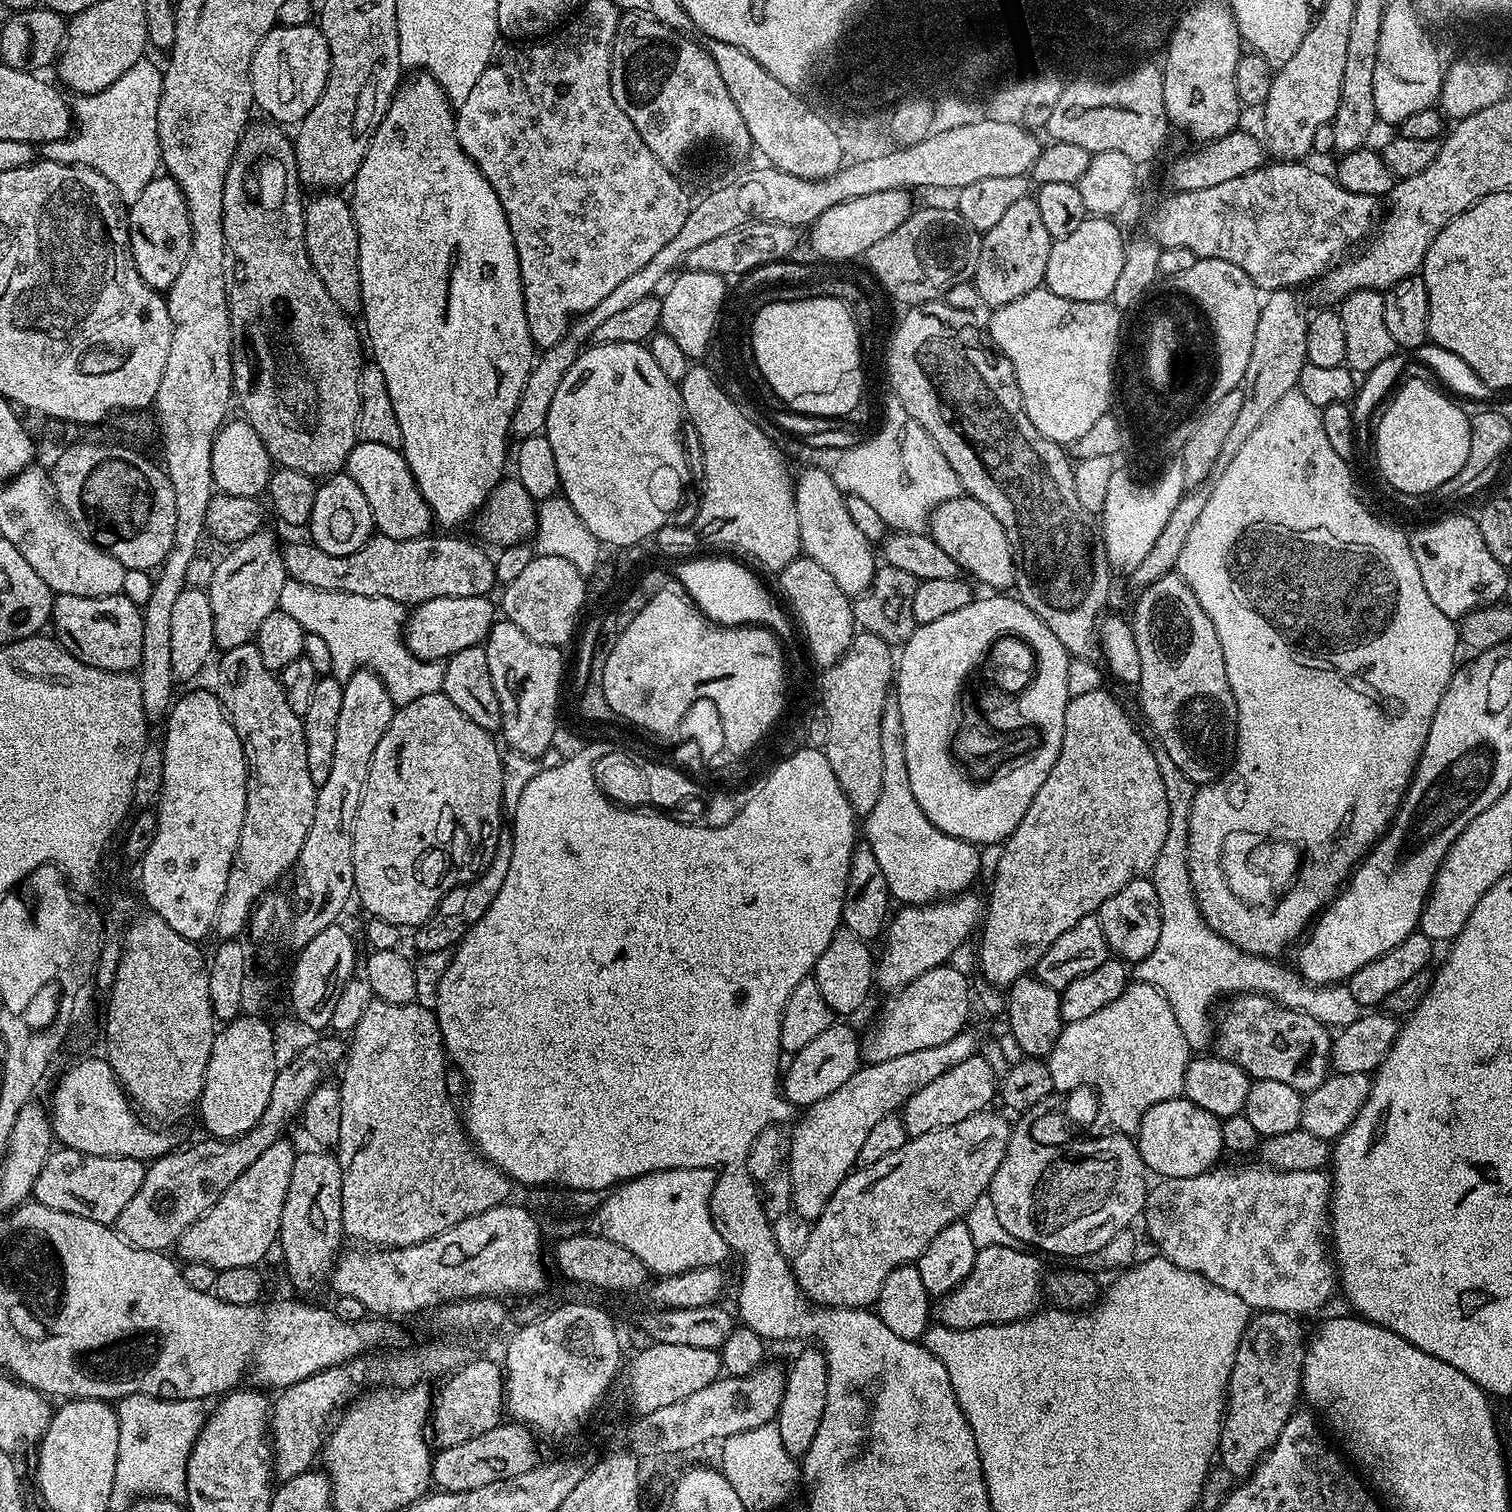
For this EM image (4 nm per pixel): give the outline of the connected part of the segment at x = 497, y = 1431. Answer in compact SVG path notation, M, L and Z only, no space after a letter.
M502 1422L494 1430L486 1430L486 1434L470 1438L470 1442L440 1448L432 1458L432 1484L445 1492L465 1492L478 1490L478 1486L490 1486L490 1482L526 1474L526 1470L535 1468L542 1460L532 1439L534 1433L531 1428L515 1422Z

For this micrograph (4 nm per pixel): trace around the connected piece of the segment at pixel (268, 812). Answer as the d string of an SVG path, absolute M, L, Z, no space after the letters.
M255 642L234 646L221 656L224 657L216 668L214 691L244 747L248 793L242 834L230 866L230 878L226 878L226 891L222 893L222 902L218 906L214 932L220 938L236 938L241 935L239 932L243 928L245 931L249 927L252 913L261 903L260 895L295 869L298 854L302 854L302 842L306 842L306 834L310 834L310 822L314 822L318 785L310 778L310 770L306 766L304 721L301 716L294 714L294 710L290 710L290 702L286 702L277 673L262 662L262 654L258 654Z

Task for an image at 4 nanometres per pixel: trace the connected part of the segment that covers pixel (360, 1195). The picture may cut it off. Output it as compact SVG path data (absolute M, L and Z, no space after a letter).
M373 998L362 1010L362 1018L358 1018L358 1026L350 1034L350 1043L346 1048L346 1059L343 1061L344 1077L339 1077L340 1093L342 1094L342 1130L338 1145L338 1159L342 1170L342 1226L347 1239L361 1240L361 1245L378 1248L401 1248L414 1246L418 1242L426 1242L454 1226L463 1219L472 1218L505 1203L514 1189L513 1181L509 1180L496 1165L491 1164L476 1151L467 1132L464 1131L461 1113L452 1105L448 1097L448 1080L444 1077L446 1053L444 1039L436 1021L436 1013L430 1008L421 1008L419 1004L391 1004Z

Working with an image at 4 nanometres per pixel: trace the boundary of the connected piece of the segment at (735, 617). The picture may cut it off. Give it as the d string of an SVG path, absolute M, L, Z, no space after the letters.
M688 560L676 568L676 576L680 579L679 587L688 593L693 604L708 617L721 626L767 626L777 637L784 638L788 632L788 620L785 609L772 601L772 596L760 585L760 580L748 568L735 564L732 560Z

